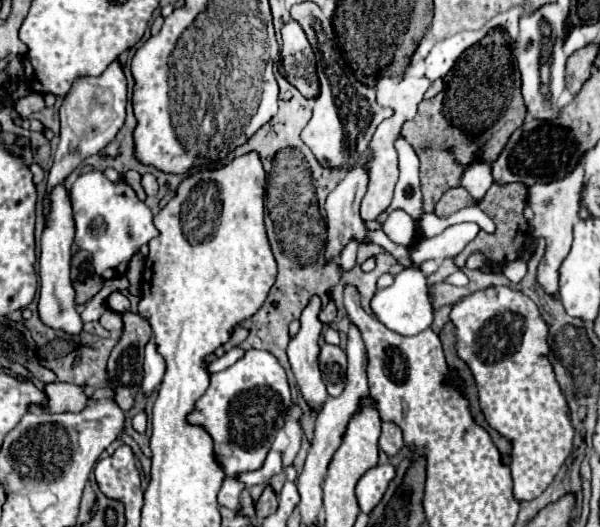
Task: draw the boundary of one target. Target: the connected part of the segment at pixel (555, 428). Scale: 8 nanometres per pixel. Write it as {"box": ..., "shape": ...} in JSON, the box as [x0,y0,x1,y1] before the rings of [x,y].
{"box":[451,286,575,502],"shape":[[[495,286],[489,290],[473,292],[451,306],[451,322],[457,328],[457,354],[471,368],[477,382],[478,400],[485,420],[501,436],[513,444],[511,474],[513,494],[519,502],[537,498],[555,478],[573,448],[575,428],[571,424],[571,412],[567,398],[557,384],[553,366],[549,362],[549,326],[543,320],[537,304],[519,290],[509,286]]]}

